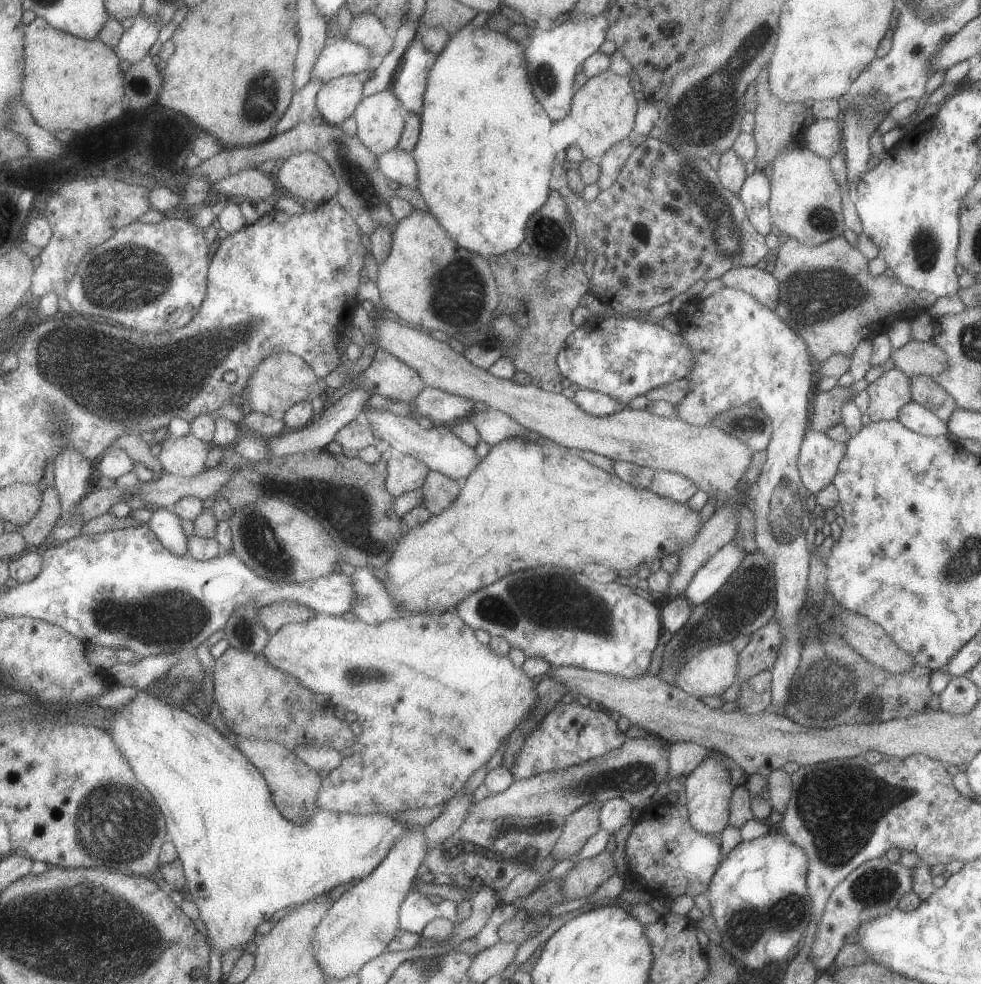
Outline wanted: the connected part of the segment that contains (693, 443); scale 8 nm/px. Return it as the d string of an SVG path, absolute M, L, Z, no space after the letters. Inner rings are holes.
M391 315L382 316L376 320L376 337L380 347L383 347L389 354L410 366L421 377L425 386L429 385L434 389L472 400L481 400L489 409L507 414L517 424L530 432L537 433L545 439L556 442L558 445L567 447L572 451L588 450L605 456L613 461L625 460L639 466L646 466L653 471L671 471L687 477L698 490L706 492L709 498L716 496L725 497L735 490L742 474L750 466L753 452L735 435L727 434L711 424L698 427L683 422L679 417L658 417L647 410L625 408L619 412L605 416L593 416L581 410L573 401L561 393L552 393L539 389L533 384L520 385L511 379L502 379L489 374L485 369L473 366L461 353L453 351L451 347L438 335L428 333L425 330L402 323Z

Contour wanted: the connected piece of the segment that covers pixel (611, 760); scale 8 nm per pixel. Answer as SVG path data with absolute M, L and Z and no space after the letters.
M643 732L641 737L626 738L620 747L610 750L603 756L590 761L568 766L567 769L549 771L536 774L528 779L515 779L503 792L490 794L480 801L473 800L468 811L469 818L479 821L492 821L496 818L523 817L531 818L537 815L557 815L565 818L574 810L581 808L587 802L598 800L604 803L610 798L622 798L629 806L638 807L640 810L649 807L651 795L661 782L668 782L668 754L669 744L656 734Z

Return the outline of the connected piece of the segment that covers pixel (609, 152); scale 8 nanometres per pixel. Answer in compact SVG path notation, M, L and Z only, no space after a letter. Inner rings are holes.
M629 136L622 138L619 142L612 144L597 160L600 175L596 183L599 190L609 188L615 182L621 167L633 152L634 147L631 140Z

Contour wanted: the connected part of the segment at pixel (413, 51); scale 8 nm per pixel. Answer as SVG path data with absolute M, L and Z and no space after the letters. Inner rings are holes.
M417 37L399 58L389 88L399 99L405 113L421 114L426 78L433 61L434 54L421 45Z

